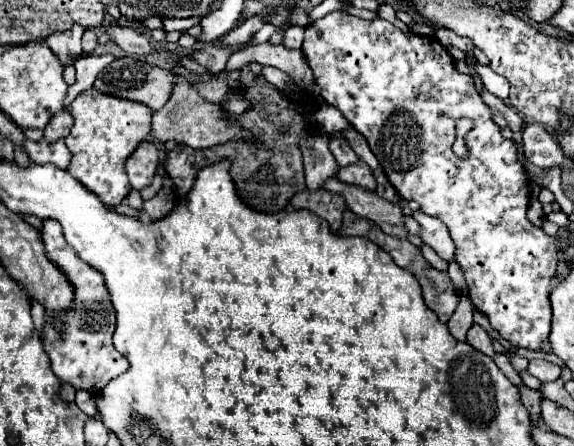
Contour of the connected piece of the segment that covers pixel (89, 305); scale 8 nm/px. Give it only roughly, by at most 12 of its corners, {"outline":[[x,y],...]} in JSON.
{"outline":[[43,221],[51,261],[75,287],[67,331],[45,317],[53,373],[97,395],[125,373],[115,309],[97,269]]}

